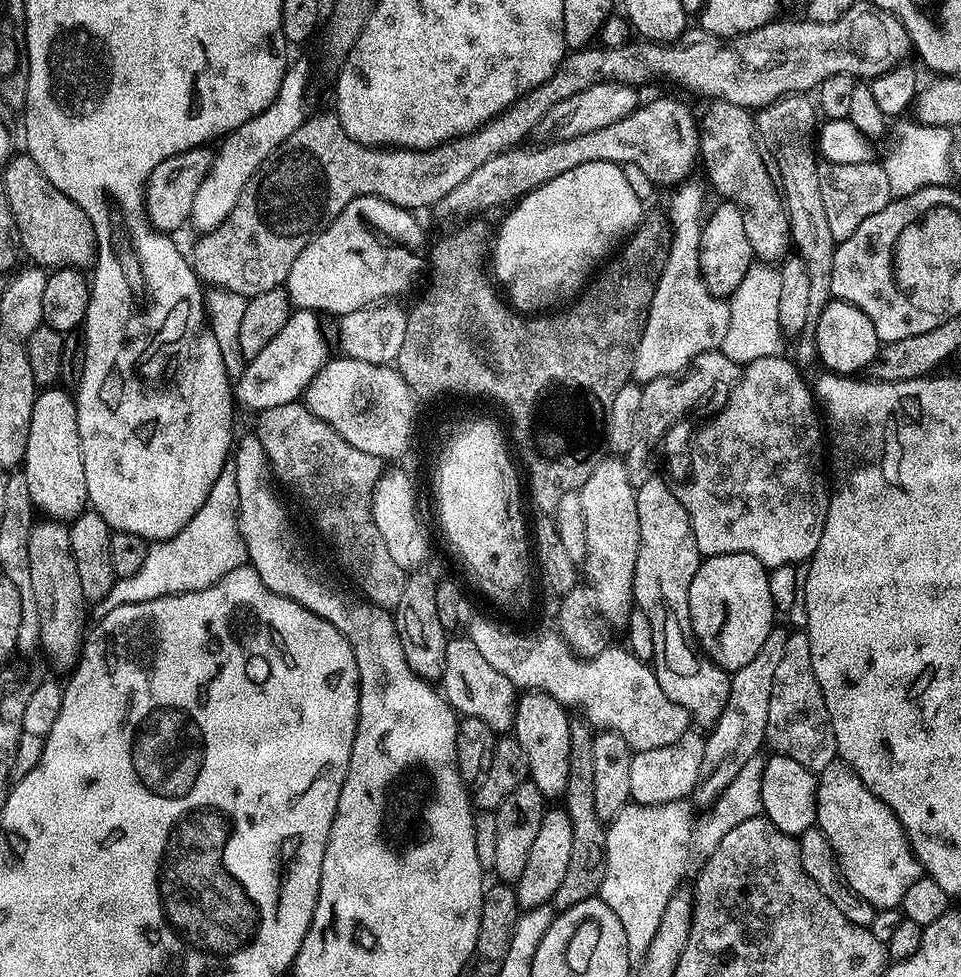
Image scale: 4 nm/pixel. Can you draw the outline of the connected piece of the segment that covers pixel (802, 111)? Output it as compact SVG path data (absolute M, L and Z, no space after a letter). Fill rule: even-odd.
M793 94L759 109L754 117L763 147L774 163L774 172L788 212L791 247L795 255L804 261L806 274L810 278L810 315L795 341L794 355L795 363L801 369L809 370L817 367L820 359L816 345L816 323L828 301L833 299L830 274L834 270L834 254L838 243L834 234L830 234L830 218L826 218L826 202L822 202L822 168L816 165L818 152L814 147L814 137L818 132L818 109L807 95Z

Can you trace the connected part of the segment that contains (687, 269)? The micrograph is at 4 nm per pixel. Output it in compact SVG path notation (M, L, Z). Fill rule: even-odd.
M692 183L679 185L668 204L669 214L666 216L672 226L672 246L668 251L666 266L658 278L654 302L650 306L650 314L632 363L632 380L641 386L659 376L681 372L698 354L717 351L722 338L726 338L726 326L730 326L728 300L710 294L700 273L704 192Z

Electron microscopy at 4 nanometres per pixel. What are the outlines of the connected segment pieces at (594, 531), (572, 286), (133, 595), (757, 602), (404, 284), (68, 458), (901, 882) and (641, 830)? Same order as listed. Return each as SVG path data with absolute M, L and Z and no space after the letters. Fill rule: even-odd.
M604 458L578 491L582 498L582 522L586 526L586 558L582 572L588 575L587 587L592 589L598 610L609 625L627 625L628 615L634 607L632 587L638 550L642 546L636 488L630 482L623 459Z
M586 162L582 166L574 166L574 170L566 170L566 174L558 174L558 178L539 184L507 209L508 217L501 222L500 233L494 236L495 279L501 285L508 284L507 295L517 312L540 314L555 309L571 301L589 283L593 273L640 227L646 216L644 208L645 201L634 194L621 165Z
M229 462L224 465L222 474L210 486L206 502L169 540L153 543L146 554L142 570L130 578L117 580L110 594L95 605L97 617L104 616L118 606L134 602L150 602L163 596L177 596L179 592L193 592L209 588L218 583L230 570L245 567L248 551L240 533L240 502L238 500L238 478L236 465Z
M739 552L701 559L694 582L690 582L690 618L696 643L729 674L753 660L774 626L768 574L769 569L754 554Z
M377 196L354 198L333 220L320 229L312 240L294 258L286 281L288 299L297 309L311 310L317 314L333 312L336 318L350 314L359 308L367 308L383 301L396 298L412 284L412 279L422 272L422 256L416 253L420 244L420 224L407 208L399 208Z
M53 386L37 391L34 410L30 414L30 434L26 438L26 454L22 465L26 486L30 486L33 509L49 520L71 522L89 507L86 490L86 464L82 462L82 446L78 434L78 410L71 391Z
M837 758L830 766L826 766L818 773L816 781L816 822L815 827L824 831L824 836L830 842L832 851L838 857L838 867L844 881L858 893L866 902L875 908L900 908L906 890L922 875L920 860L912 850L912 843L904 832L903 825L896 817L894 810L882 802L858 778L856 771L849 764Z
M687 799L666 802L665 804L638 804L629 802L607 825L607 836L603 846L605 877L602 878L598 896L599 899L606 902L606 906L610 906L610 910L614 910L614 914L618 914L618 922L622 922L622 930L626 930L626 946L628 947L629 957L643 958L648 953L650 942L654 942L654 934L658 932L658 922L662 922L662 910L666 910L666 902L670 902L673 893L684 882L684 874L688 870L688 851L692 848L692 812L694 813L693 805Z

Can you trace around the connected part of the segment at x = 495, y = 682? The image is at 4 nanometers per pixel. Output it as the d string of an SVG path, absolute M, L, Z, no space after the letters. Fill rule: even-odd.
M449 639L442 695L461 717L479 718L494 733L508 734L515 729L518 689L510 682L510 678L506 678L506 674L498 674L498 670L494 670L494 666L482 658L478 646L474 646L470 639Z

